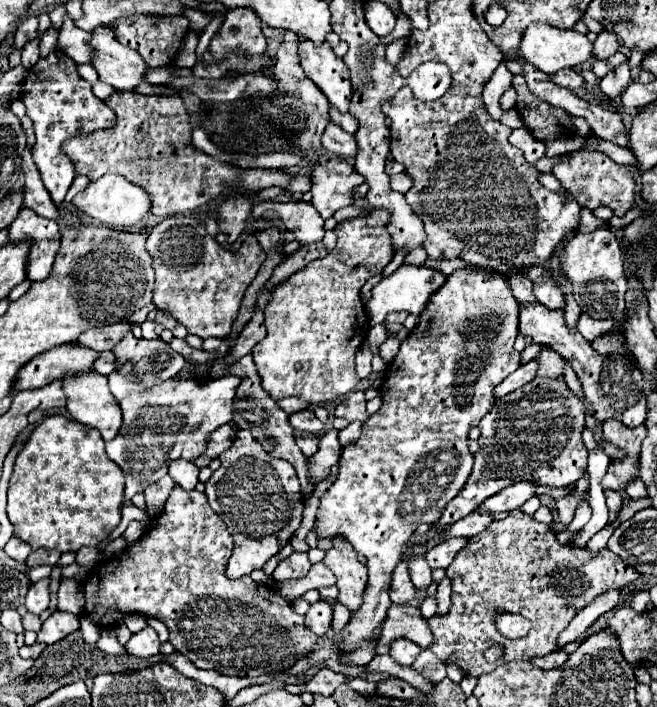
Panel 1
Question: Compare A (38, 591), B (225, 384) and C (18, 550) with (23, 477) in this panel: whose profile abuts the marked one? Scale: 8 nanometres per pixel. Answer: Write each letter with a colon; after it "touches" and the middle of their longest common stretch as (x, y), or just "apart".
A: apart
B: touches (120, 469)
C: touches (23, 541)

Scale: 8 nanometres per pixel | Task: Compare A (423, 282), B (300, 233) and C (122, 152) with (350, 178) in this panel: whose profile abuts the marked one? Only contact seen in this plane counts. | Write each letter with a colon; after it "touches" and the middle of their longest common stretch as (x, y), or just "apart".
A: apart
B: touches (317, 211)
C: touches (310, 182)

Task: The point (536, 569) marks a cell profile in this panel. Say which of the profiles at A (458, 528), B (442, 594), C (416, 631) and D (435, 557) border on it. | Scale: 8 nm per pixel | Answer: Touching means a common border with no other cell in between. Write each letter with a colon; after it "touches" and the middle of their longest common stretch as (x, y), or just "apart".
A: touches (484, 530)
B: touches (450, 597)
C: touches (431, 632)
D: touches (457, 553)

